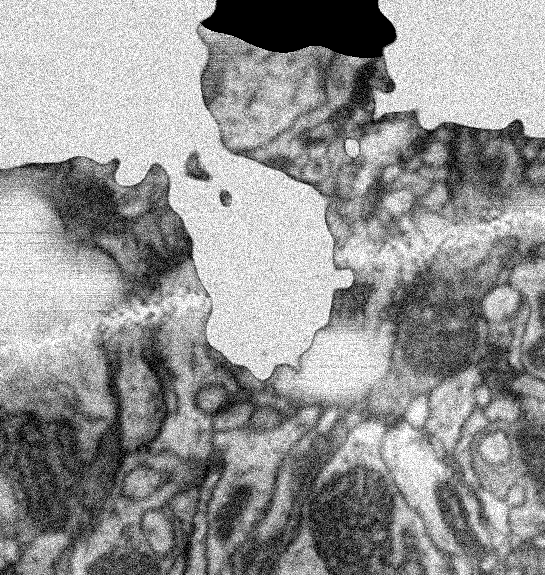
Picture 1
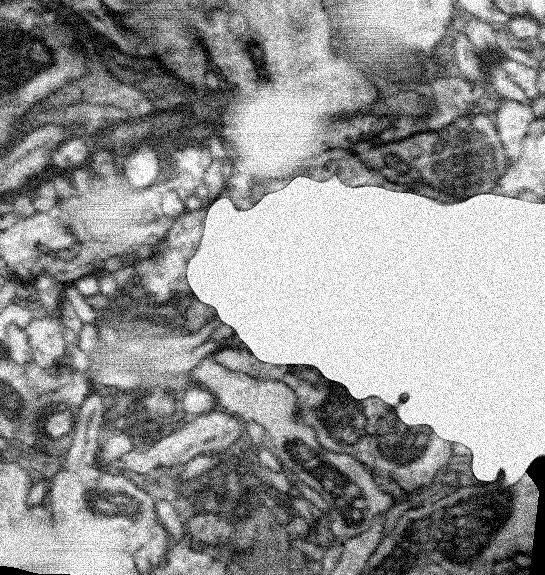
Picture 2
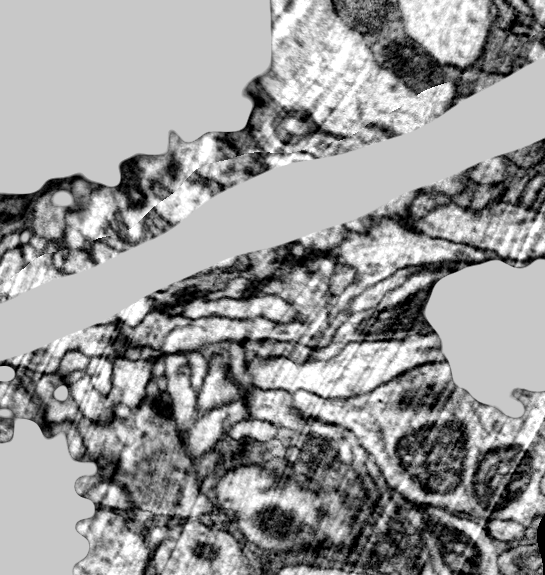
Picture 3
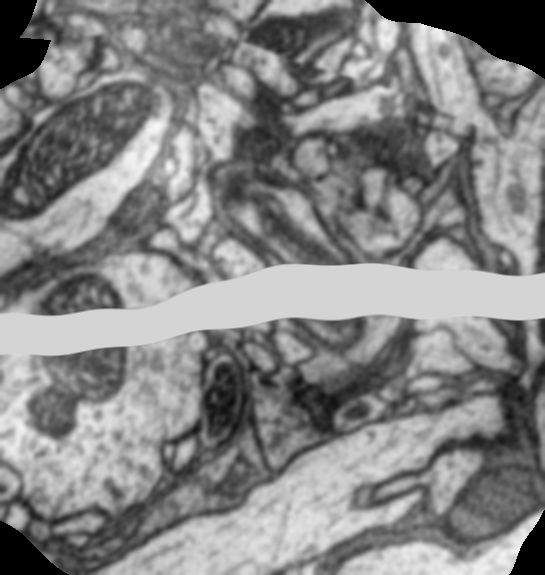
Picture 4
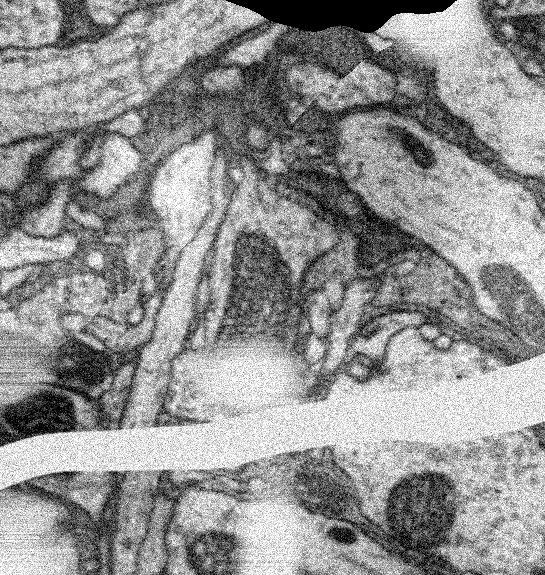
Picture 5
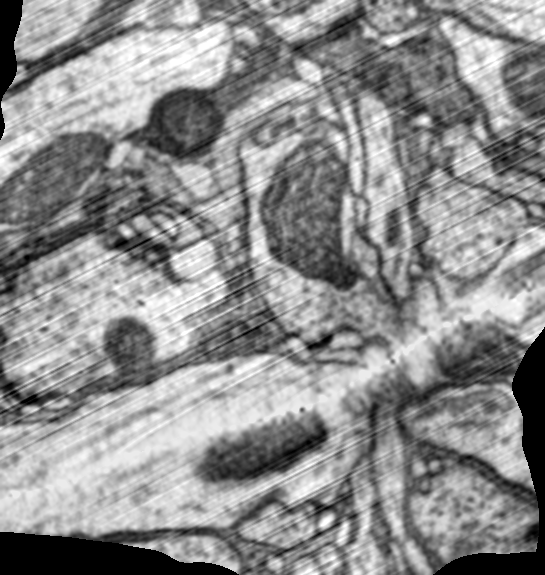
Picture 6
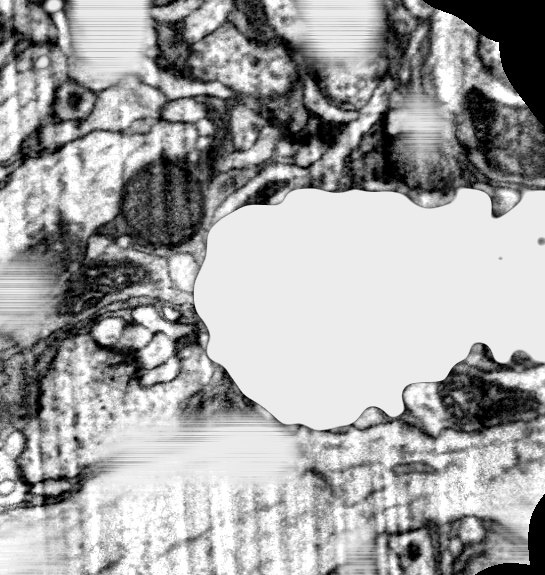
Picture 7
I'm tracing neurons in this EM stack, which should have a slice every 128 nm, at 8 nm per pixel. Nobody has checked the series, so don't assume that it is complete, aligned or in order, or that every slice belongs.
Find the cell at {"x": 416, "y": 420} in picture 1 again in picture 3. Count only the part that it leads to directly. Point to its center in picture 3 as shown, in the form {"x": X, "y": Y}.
{"x": 251, "y": 430}

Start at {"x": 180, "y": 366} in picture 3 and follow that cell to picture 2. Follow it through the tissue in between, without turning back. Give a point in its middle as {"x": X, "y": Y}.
{"x": 132, "y": 525}

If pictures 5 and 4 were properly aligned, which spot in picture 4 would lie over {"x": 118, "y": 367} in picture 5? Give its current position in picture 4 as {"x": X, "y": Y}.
{"x": 298, "y": 89}

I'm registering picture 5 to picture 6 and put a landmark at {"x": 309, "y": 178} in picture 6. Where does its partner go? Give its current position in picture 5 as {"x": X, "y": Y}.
{"x": 262, "y": 278}

